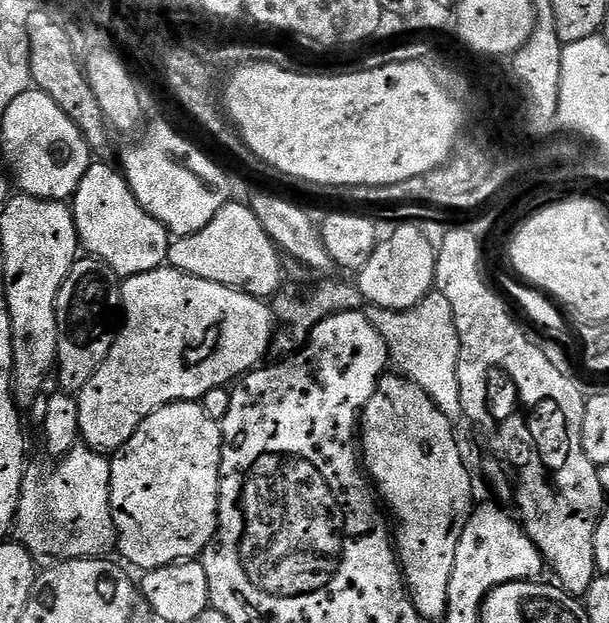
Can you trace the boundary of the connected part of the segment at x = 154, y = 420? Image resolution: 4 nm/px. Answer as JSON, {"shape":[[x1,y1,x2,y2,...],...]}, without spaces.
{"shape":[[174,401,171,405,165,405,150,413,144,423,124,443,124,447,113,454,110,461,110,510,114,526,118,532,117,552,122,552,121,560,127,566,135,565,138,571,159,569,165,565,175,565,178,561,189,561,201,558,202,553,208,547,208,543,214,538,214,532,218,529,218,480,220,479,220,463,222,462,222,427,204,411,204,407,197,401]]}

